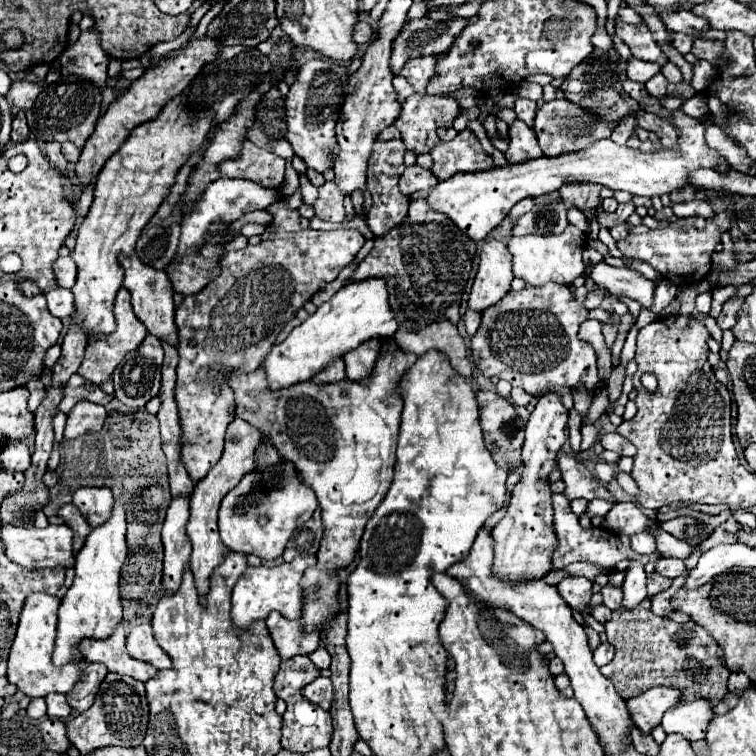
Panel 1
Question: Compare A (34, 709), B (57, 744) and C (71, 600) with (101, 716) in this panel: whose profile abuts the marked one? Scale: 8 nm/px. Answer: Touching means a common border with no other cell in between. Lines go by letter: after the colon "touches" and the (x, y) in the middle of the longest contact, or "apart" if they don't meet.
A: apart
B: touches (66, 735)
C: apart

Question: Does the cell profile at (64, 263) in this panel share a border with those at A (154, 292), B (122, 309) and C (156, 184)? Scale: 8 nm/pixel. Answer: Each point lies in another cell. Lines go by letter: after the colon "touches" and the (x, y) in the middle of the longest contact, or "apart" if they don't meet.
A: apart
B: apart
C: touches (77, 270)

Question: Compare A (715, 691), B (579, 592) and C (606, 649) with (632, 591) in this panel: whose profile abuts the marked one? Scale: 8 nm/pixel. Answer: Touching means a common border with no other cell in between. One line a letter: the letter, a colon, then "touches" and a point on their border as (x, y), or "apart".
A: touches (635, 605)
B: apart
C: apart

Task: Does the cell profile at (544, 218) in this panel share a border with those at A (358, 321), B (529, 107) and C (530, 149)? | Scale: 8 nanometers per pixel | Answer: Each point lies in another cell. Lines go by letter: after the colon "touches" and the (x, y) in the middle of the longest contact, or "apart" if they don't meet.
A: apart
B: apart
C: apart

